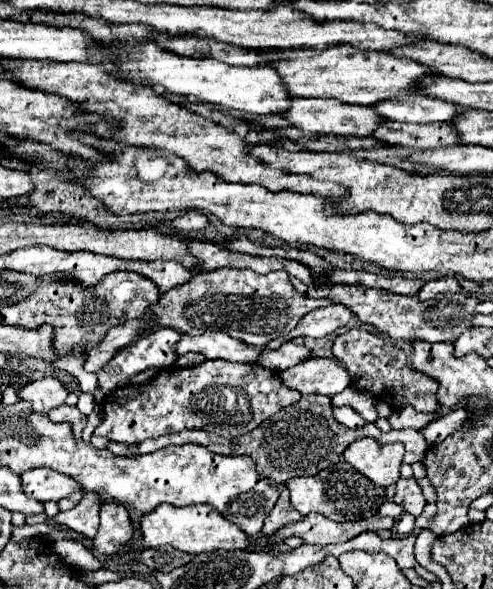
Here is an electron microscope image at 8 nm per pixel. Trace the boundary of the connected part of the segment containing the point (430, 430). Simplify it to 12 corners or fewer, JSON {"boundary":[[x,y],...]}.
{"boundary":[[462,407],[434,419],[420,433],[428,447],[458,431],[468,411]]}

